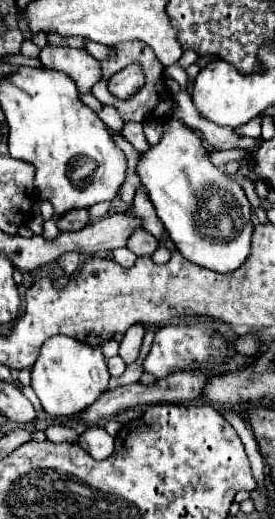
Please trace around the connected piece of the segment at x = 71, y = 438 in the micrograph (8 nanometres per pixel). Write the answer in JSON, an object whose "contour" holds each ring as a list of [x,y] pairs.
{"contour":[[[51,425],[50,428],[46,428],[46,436],[52,442],[76,442],[78,440],[78,432],[64,425]]]}

